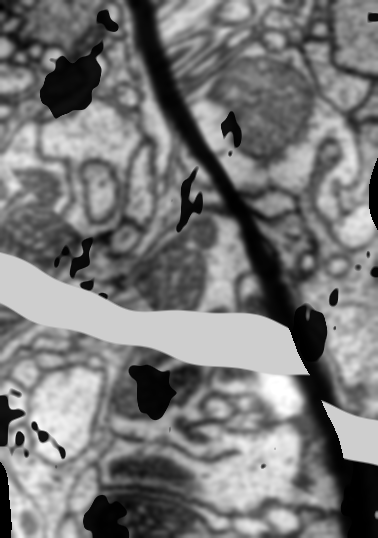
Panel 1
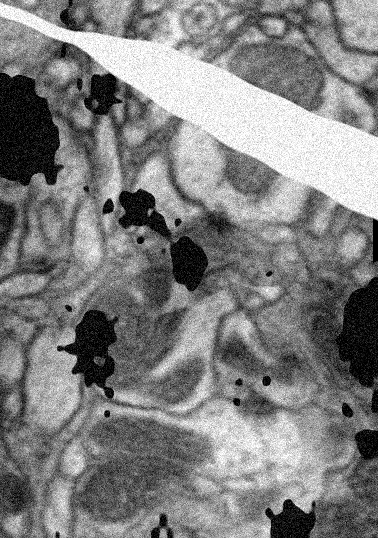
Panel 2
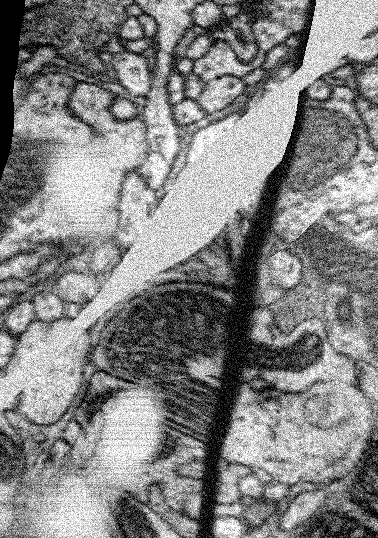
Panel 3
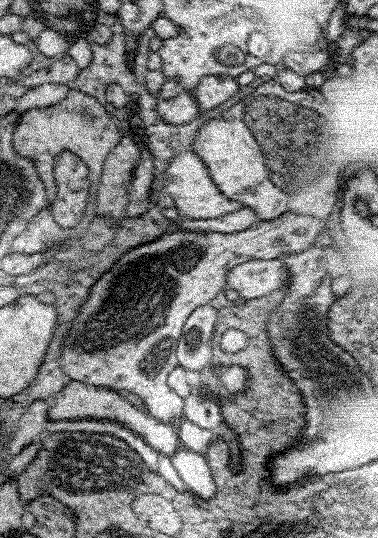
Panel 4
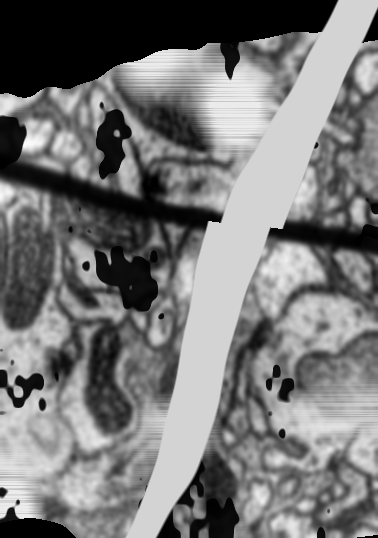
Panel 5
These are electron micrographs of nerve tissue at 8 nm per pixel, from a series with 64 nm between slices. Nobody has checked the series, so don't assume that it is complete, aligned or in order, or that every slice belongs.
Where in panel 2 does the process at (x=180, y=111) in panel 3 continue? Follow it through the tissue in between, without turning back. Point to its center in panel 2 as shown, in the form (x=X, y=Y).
(x=133, y=134)

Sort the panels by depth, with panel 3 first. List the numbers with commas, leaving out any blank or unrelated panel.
3, 5, 2, 1, 4

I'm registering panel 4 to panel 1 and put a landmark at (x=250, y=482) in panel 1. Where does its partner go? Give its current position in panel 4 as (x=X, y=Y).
(x=181, y=438)

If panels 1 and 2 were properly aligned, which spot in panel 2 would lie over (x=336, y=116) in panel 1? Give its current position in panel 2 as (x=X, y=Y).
(x=348, y=86)

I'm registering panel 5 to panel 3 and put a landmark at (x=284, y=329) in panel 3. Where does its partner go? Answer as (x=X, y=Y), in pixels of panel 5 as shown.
(x=130, y=380)

